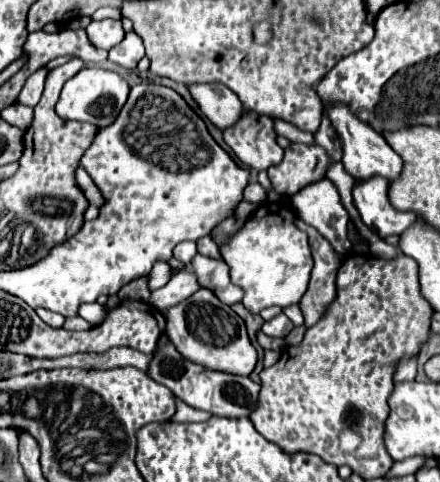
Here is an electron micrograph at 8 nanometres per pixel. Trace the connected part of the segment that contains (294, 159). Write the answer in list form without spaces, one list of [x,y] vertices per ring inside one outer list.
[[[323,117],[321,127],[315,133],[315,143],[313,145],[303,145],[303,143],[291,143],[289,149],[285,149],[285,157],[279,165],[273,165],[269,169],[269,179],[273,183],[273,189],[281,195],[293,195],[299,193],[299,189],[321,181],[329,169],[329,165],[341,161],[341,143],[337,141],[337,133],[333,133],[331,121]]]

